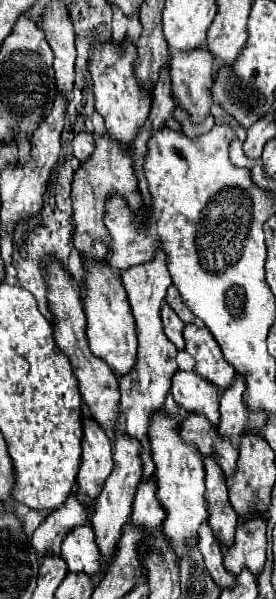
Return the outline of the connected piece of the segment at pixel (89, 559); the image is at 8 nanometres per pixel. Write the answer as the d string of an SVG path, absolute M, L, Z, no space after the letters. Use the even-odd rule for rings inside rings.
M79 526L63 540L61 556L65 558L69 572L83 572L91 578L103 574L95 532L91 526Z

